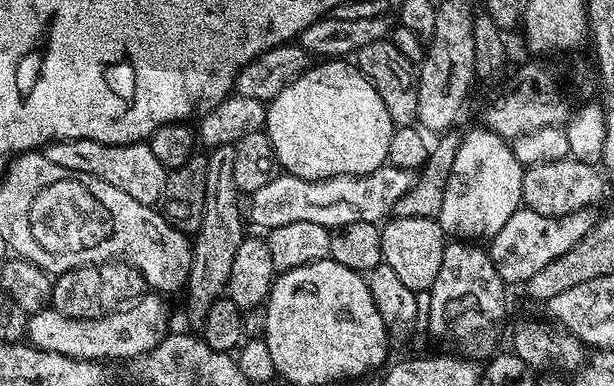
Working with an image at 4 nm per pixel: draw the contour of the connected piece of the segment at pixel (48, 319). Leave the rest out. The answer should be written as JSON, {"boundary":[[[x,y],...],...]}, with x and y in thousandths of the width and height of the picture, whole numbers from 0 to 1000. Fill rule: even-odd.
{"boundary":[[[236,764],[207,795],[145,832],[109,821],[91,801],[73,795],[47,819],[42,873],[57,904],[119,925],[122,935],[184,940],[182,935],[202,935],[207,925],[226,930],[251,899],[257,899],[277,860],[274,790],[267,780],[272,777],[261,764]]]}

